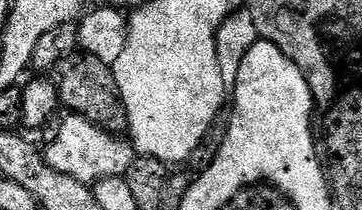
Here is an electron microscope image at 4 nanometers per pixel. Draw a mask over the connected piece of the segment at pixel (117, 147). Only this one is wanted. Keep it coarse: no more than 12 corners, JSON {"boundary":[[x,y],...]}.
{"boundary":[[66,117],[47,164],[90,186],[126,177],[134,143]]}

